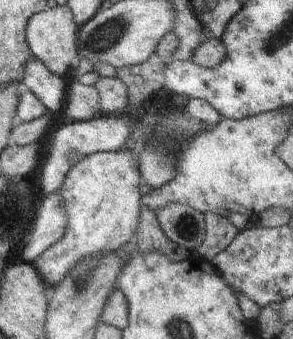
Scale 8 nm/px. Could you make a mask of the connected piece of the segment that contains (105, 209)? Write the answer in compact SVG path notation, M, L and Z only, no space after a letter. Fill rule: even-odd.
M119 149L115 152L100 152L80 158L76 165L67 173L58 193L63 199L67 213L67 230L65 236L51 248L48 248L40 257L36 258L34 267L39 271L47 285L56 285L72 269L77 261L97 253L113 252L123 248L126 243L134 240L139 228L141 210L140 189L142 177L139 172L137 151Z

